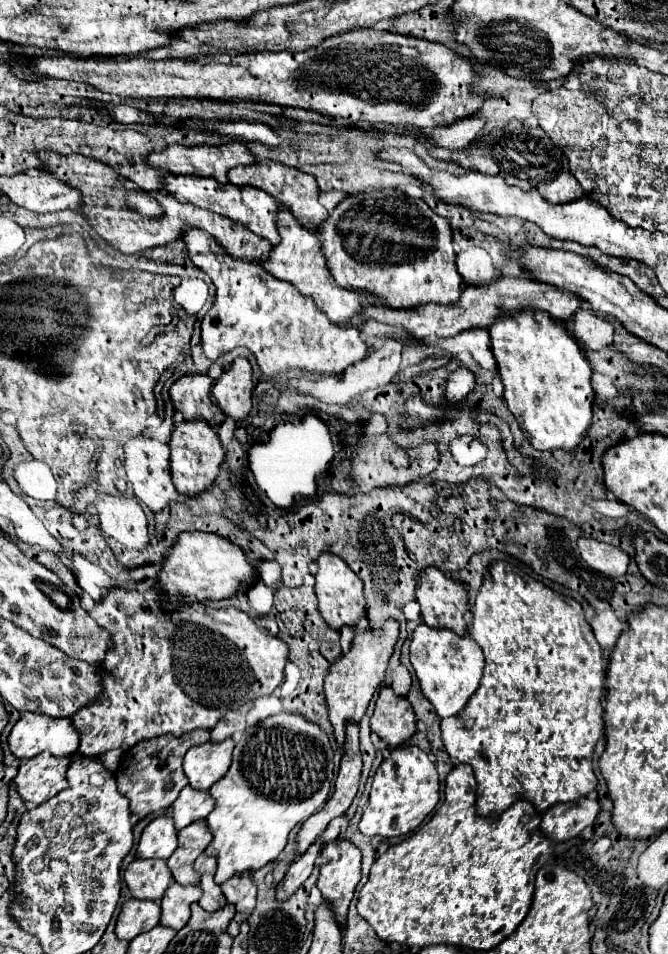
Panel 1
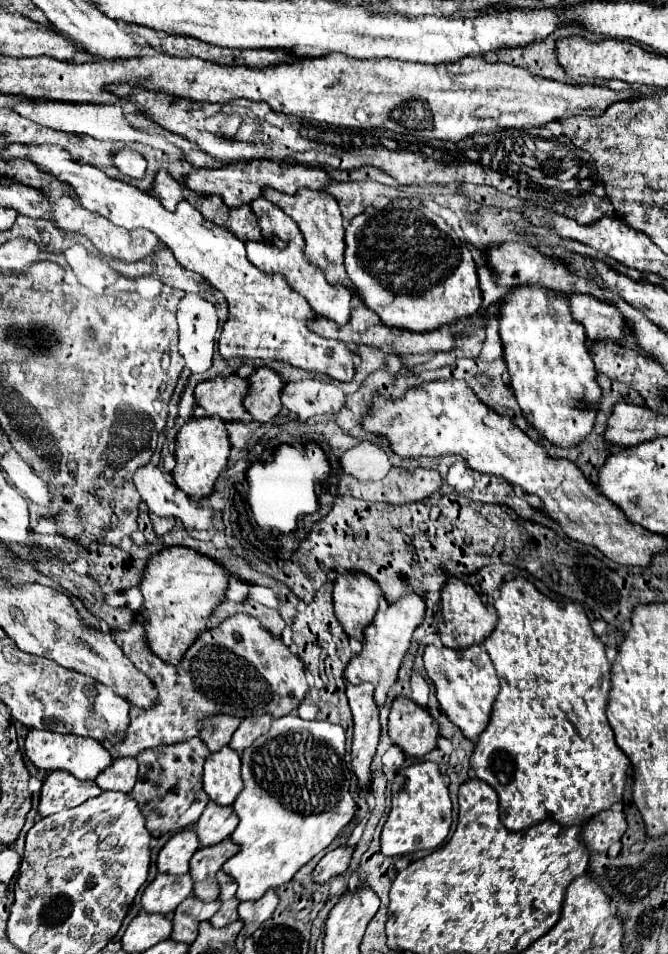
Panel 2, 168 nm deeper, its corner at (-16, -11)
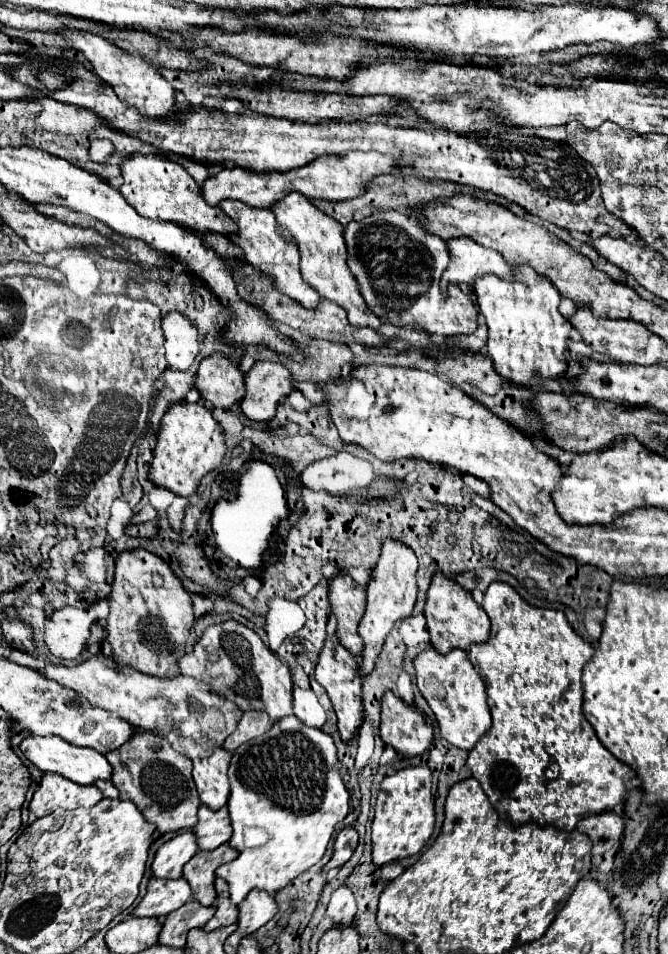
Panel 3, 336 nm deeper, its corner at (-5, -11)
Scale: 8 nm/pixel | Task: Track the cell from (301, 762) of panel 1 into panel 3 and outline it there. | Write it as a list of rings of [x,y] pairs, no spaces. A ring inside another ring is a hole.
[[[295,715],[275,721],[267,733],[243,743],[237,751],[233,751],[229,781],[231,795],[227,809],[233,829],[229,845],[239,851],[239,857],[217,867],[217,877],[223,877],[227,881],[231,901],[239,905],[251,889],[263,889],[269,891],[269,895],[275,895],[291,879],[307,871],[323,857],[335,825],[349,813],[349,793],[337,769],[337,749],[331,735],[321,729],[307,727]],[[249,831],[255,833],[255,843],[247,841]]]

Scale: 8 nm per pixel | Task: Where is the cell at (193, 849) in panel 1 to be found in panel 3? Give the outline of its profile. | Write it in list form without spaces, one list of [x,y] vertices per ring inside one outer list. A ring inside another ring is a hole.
[[[227,843],[219,845],[213,851],[197,851],[183,867],[183,877],[189,881],[193,897],[201,905],[213,905],[215,903],[215,869],[221,863],[233,861],[237,857],[237,851],[229,847]]]

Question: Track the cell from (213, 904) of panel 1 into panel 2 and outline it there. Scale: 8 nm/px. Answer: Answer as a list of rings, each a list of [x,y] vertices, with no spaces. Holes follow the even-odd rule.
[[[236,897],[222,901],[220,911],[210,919],[212,925],[214,925],[214,927],[226,927],[228,923],[238,921],[238,905],[240,905],[240,901],[238,901]]]

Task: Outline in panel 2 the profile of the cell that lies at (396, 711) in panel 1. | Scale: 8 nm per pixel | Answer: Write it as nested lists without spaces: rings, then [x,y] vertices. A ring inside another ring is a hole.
[[[396,697],[388,717],[388,735],[410,757],[422,757],[436,747],[438,723],[428,709],[408,697]]]

